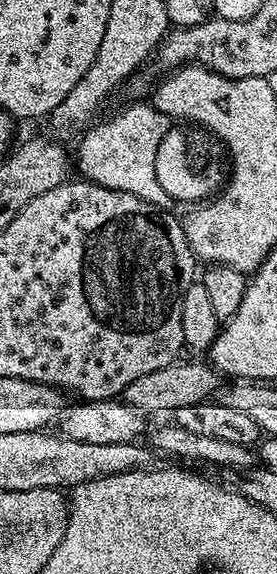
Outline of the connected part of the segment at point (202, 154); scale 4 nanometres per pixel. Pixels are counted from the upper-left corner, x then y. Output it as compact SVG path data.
M171 129L160 141L160 149L156 149L156 181L160 181L160 189L164 189L175 204L197 205L211 198L223 186L223 156L209 138L198 135Z

